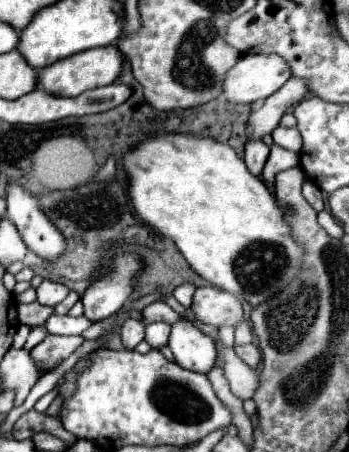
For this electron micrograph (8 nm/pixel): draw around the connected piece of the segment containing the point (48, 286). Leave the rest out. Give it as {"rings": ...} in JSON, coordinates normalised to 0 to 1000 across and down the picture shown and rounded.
{"rings":[[[126,619],[126,624],[103,637],[103,646],[109,646],[109,668],[115,668],[115,673],[155,681],[160,673],[172,673],[172,668],[195,655],[201,642],[195,642],[183,628],[172,628],[172,624]]]}

